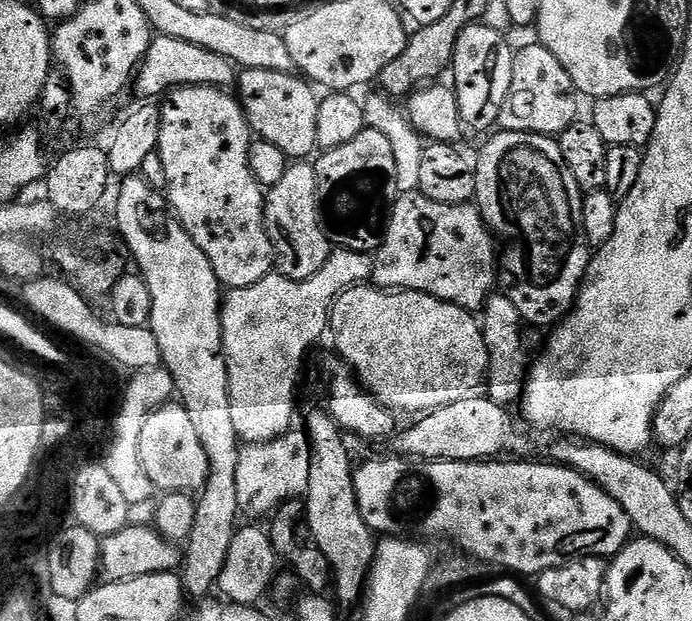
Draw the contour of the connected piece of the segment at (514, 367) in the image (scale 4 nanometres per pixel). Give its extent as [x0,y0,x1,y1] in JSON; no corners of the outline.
[482,294,530,406]

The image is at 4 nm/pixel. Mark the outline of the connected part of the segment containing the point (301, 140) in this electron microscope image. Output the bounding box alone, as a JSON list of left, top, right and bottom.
[238,68,320,158]

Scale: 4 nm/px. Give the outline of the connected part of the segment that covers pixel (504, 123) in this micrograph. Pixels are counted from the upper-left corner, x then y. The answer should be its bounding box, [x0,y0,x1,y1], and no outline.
[498,42,581,138]

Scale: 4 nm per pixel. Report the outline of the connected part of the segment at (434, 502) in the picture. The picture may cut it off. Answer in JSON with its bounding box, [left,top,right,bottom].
[354,458,634,578]

